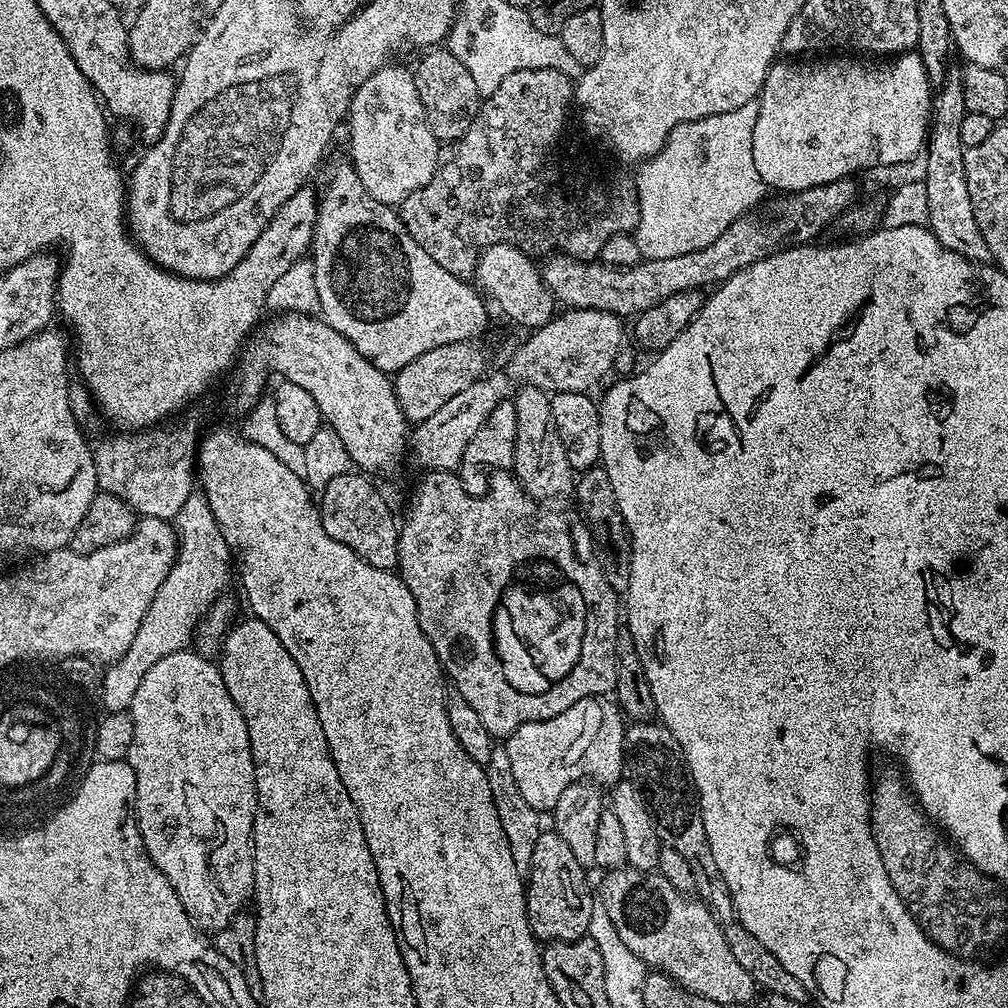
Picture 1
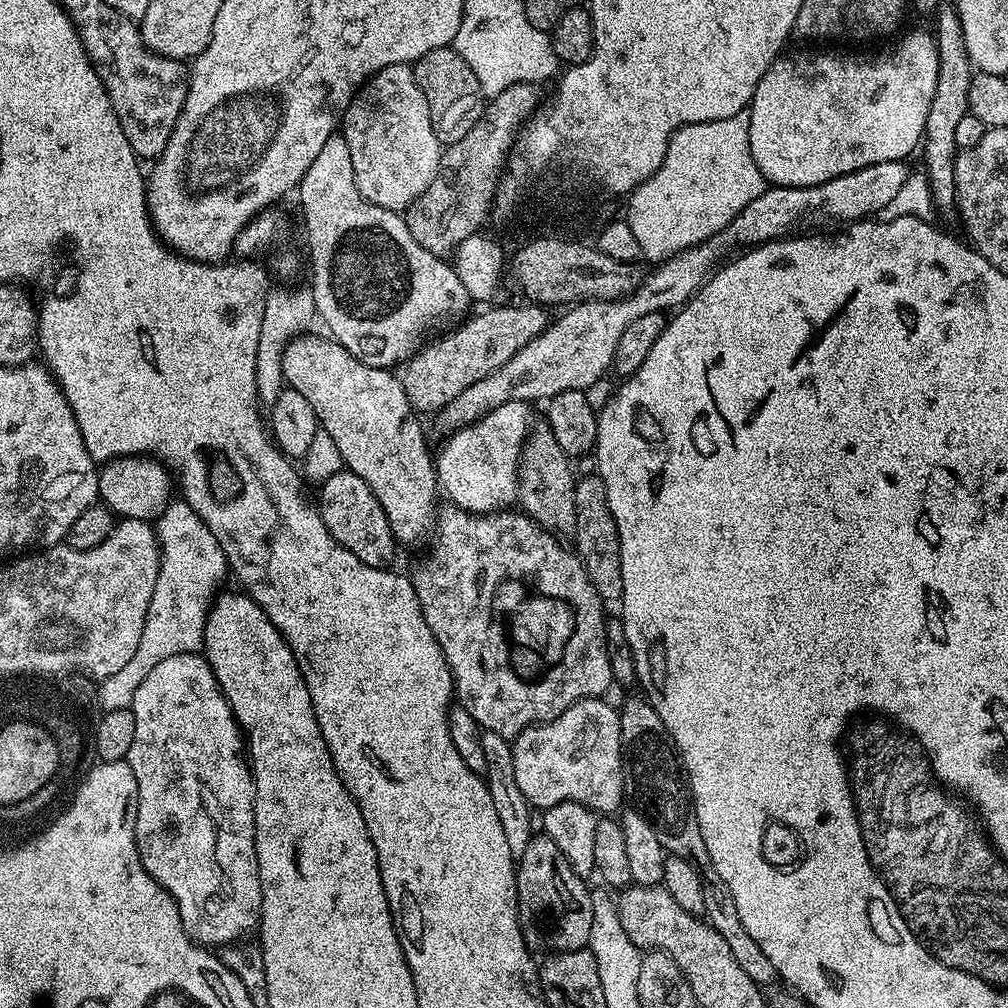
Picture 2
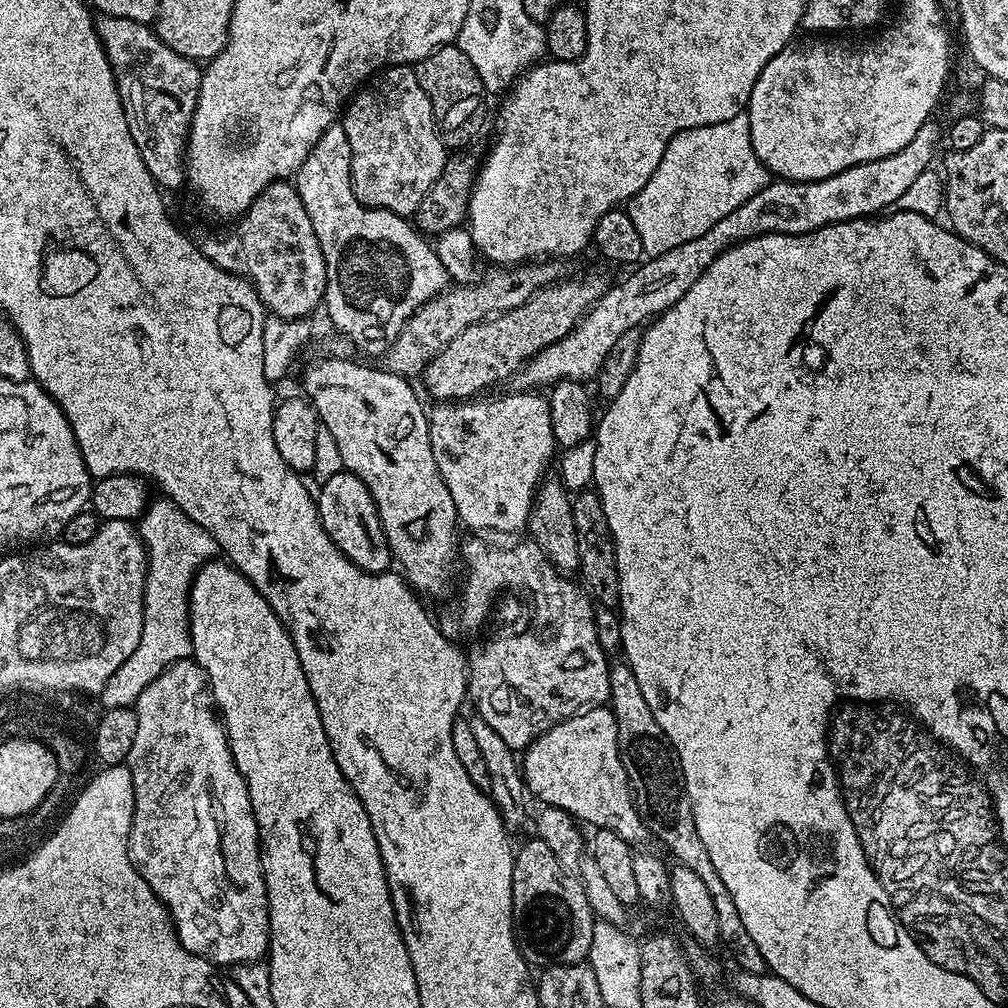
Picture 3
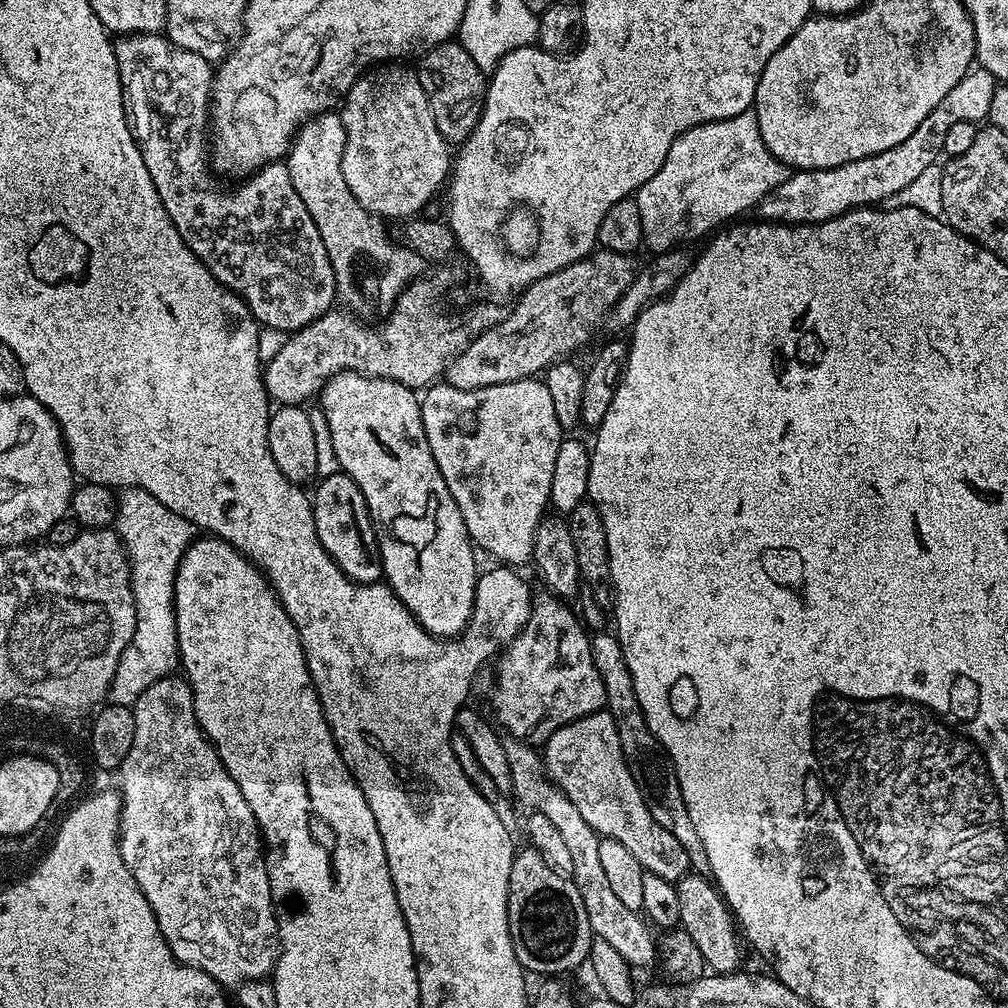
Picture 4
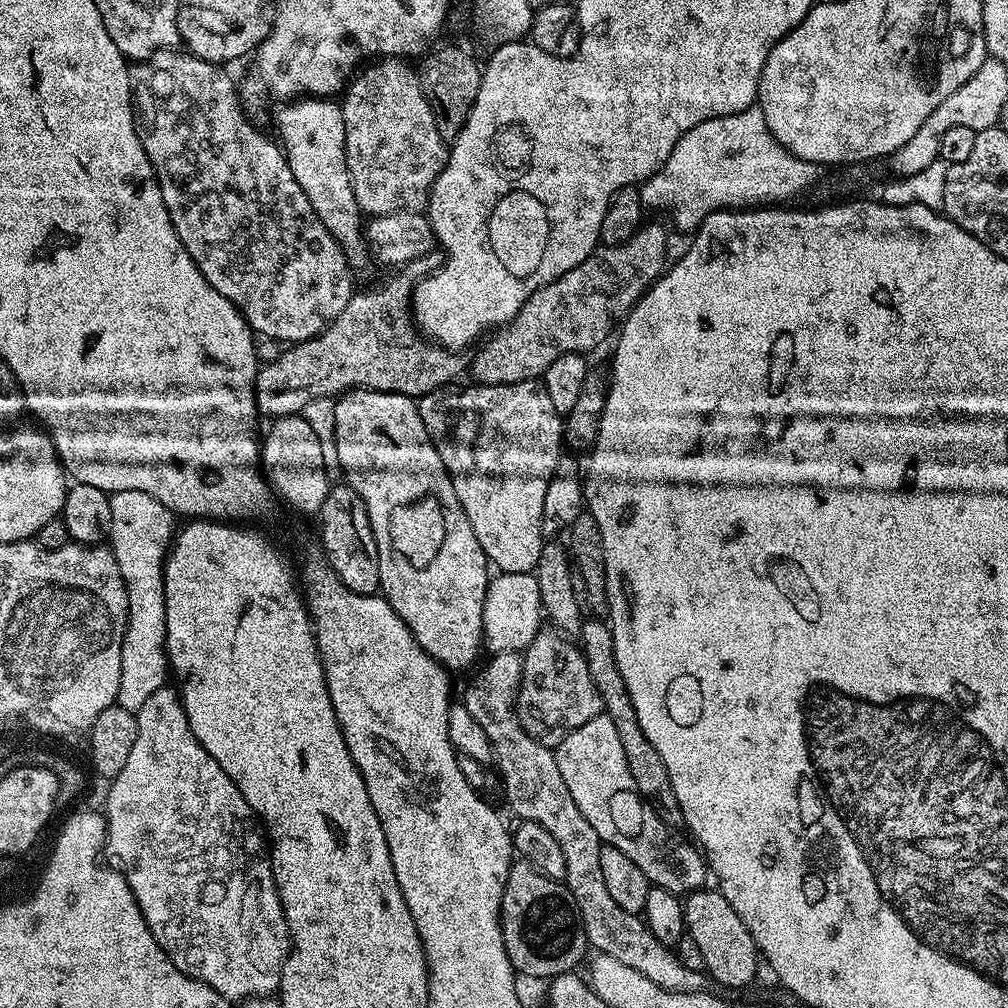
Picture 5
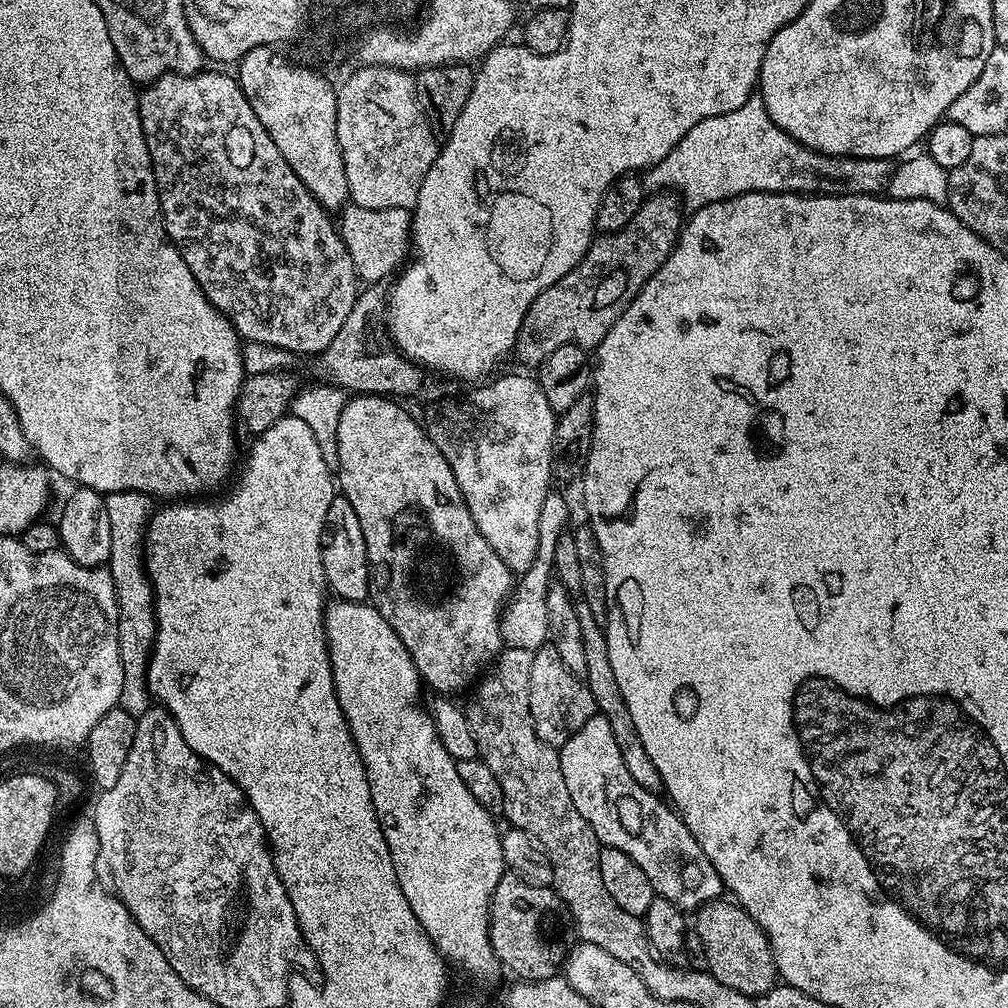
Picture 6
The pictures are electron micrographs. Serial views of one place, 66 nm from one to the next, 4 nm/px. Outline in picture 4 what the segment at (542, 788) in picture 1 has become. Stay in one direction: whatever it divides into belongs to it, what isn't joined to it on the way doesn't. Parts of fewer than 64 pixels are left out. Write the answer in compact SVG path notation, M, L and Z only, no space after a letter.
M607 710L592 712L553 732L542 745L544 771L548 779L564 792L600 837L609 836L622 842L645 872L673 882L689 875L688 852L650 814L640 792L640 785L630 774L618 738L618 726Z

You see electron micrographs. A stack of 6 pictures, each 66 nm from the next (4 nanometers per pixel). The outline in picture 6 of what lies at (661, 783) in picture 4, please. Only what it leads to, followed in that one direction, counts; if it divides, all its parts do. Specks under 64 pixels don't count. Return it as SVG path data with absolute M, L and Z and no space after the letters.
M582 602L577 603L576 613L582 626L582 642L586 646L586 674L582 679L590 694L594 694L596 711L606 718L606 722L610 722L610 730L614 730L614 742L618 742L618 750L622 750L622 762L626 762L626 770L630 770L630 775L643 788L659 793L662 788L660 775L654 762L650 762L650 754L646 754L646 746L642 746L642 738L638 738L638 730L634 730L634 718L630 718L630 710L626 710L622 690L618 690L618 681L614 679L614 670L610 666L610 650L601 621L596 620L594 614L590 614L590 606Z

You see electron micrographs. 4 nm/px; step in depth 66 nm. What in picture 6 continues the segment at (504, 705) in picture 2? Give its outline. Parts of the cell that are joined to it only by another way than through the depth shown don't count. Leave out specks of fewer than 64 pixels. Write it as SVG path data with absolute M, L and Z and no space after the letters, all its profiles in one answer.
M551 646L536 649L534 666L530 670L530 714L536 723L536 733L542 742L553 746L564 744L575 732L582 730L590 717L597 715L594 694L581 677L566 670L566 662Z

